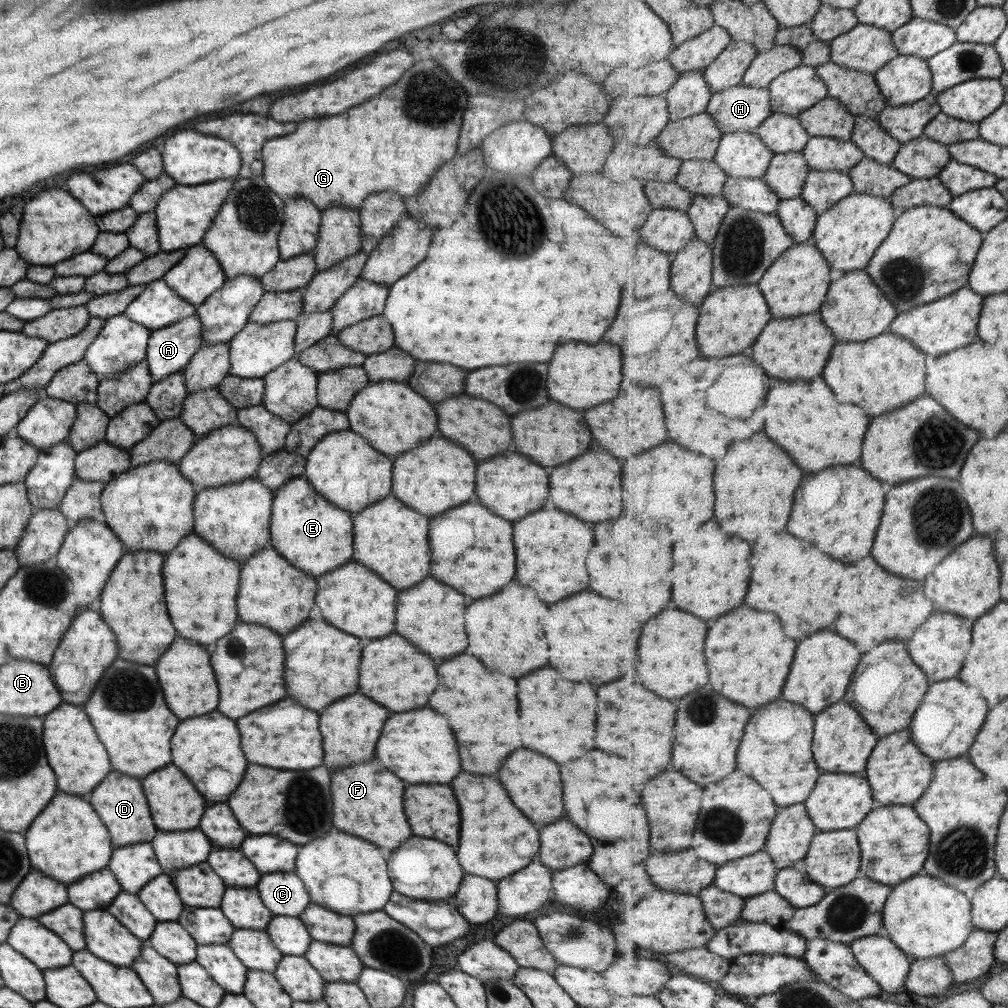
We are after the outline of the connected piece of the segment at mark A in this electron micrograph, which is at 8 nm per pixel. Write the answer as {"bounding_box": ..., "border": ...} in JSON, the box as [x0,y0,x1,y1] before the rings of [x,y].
{"bounding_box":[144,312,202,382],"border":[[[194,312],[191,316],[175,324],[150,331],[144,360],[147,363],[147,369],[153,382],[159,382],[163,378],[185,369],[195,351],[199,350],[202,346],[199,329],[200,322],[196,317],[196,312]]]}

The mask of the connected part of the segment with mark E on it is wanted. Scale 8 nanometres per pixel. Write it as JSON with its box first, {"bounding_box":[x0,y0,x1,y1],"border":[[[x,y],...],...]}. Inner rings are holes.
{"bounding_box":[268,476,352,578],"border":[[[303,476],[297,477],[274,492],[270,508],[268,546],[291,566],[315,578],[352,560],[352,524],[351,515],[327,503]]]}

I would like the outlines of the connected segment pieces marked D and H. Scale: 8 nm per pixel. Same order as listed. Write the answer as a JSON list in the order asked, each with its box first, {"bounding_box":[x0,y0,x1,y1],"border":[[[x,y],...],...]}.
[{"bounding_box":[89,772,157,850],"border":[[[109,772],[107,778],[103,778],[103,782],[89,796],[89,804],[93,806],[99,820],[108,830],[113,850],[123,846],[135,845],[137,842],[150,843],[157,831],[151,820],[149,807],[139,782],[140,779],[127,778],[119,772]]]},{"bounding_box":[706,83,773,134],"border":[[[741,83],[729,90],[715,92],[706,112],[726,134],[740,130],[757,133],[759,126],[773,113],[770,89]]]}]

